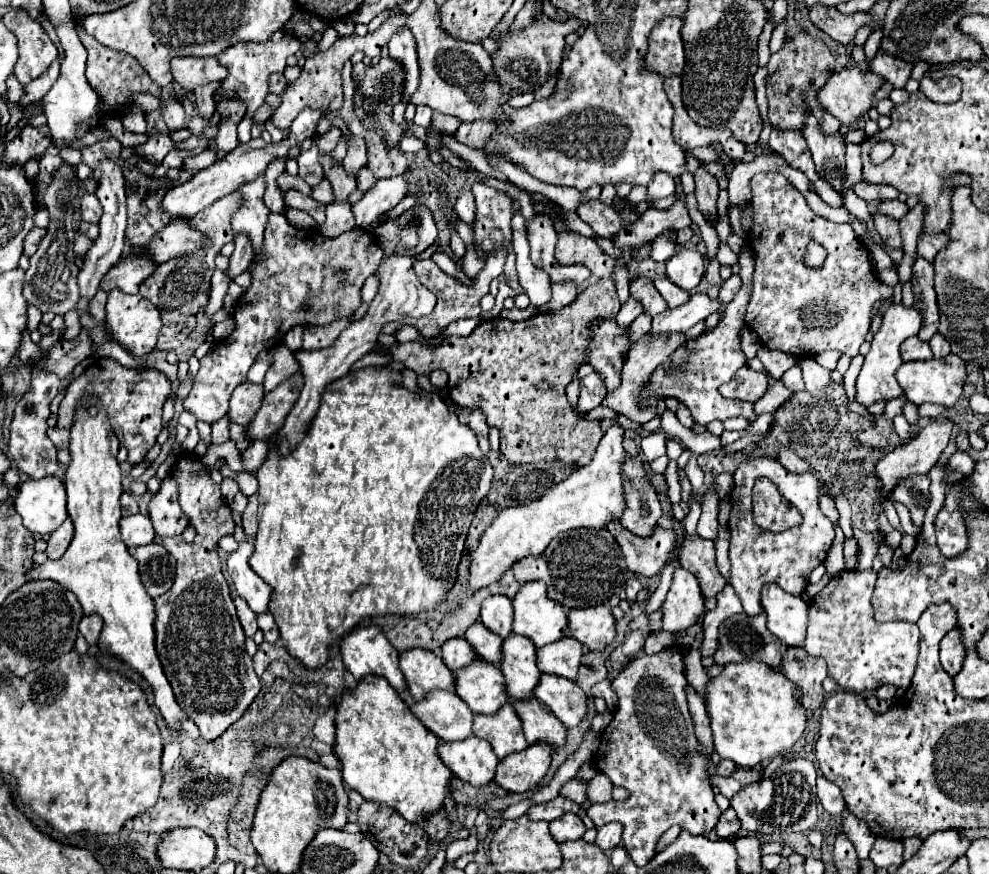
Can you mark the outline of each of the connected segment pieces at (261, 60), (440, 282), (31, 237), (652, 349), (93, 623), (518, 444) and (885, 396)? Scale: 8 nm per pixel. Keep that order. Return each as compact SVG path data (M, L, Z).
M278 31L278 33L274 33L274 39L266 41L266 45L232 45L230 49L226 49L226 53L218 55L220 65L224 65L230 71L230 75L226 77L226 81L220 87L220 91L222 91L220 95L232 91L236 95L236 99L240 99L240 101L244 101L248 105L248 111L246 111L243 120L241 120L237 127L238 141L240 143L247 143L252 139L252 117L254 111L260 105L264 105L264 99L268 95L268 77L272 73L284 71L286 59L290 55L296 55L300 49L302 49L302 45L300 45L300 41L294 35L284 33L284 31Z
M496 247L492 255L488 255L488 261L484 265L484 269L472 279L472 287L460 283L458 279L446 275L432 259L424 259L424 261L416 261L414 263L414 273L418 275L420 283L426 285L434 295L436 295L436 307L434 311L428 315L428 317L420 317L420 319L412 319L412 317L404 317L402 319L402 325L408 323L408 325L414 325L426 339L432 339L436 337L444 327L448 327L452 321L458 321L458 319L468 319L468 317L480 317L480 299L488 293L488 287L490 287L490 281L494 277L498 277L504 269L504 263L506 263L506 249L504 247Z
M34 227L34 229L26 235L26 239L24 239L24 255L26 255L26 257L32 257L32 255L34 255L34 251L36 251L36 247L38 247L38 241L40 241L42 235L44 235L44 229L38 229L38 227Z
M676 333L674 337L658 337L658 341L654 341L654 345L646 345L646 335L644 335L638 343L634 343L634 345L630 347L628 357L626 357L626 363L624 363L624 369L622 369L622 383L620 383L618 389L614 389L612 393L606 395L604 403L610 403L610 409L614 409L614 411L620 413L620 415L626 415L628 419L636 421L638 425L650 421L650 419L658 413L658 409L656 409L656 407L650 407L650 409L648 409L648 407L640 407L640 405L638 405L642 387L650 381L650 377L652 377L652 373L656 371L656 367L660 367L662 363L666 363L666 361L670 359L670 355L672 355L684 341L686 341L686 337Z
M82 617L80 625L78 625L80 633L84 635L84 639L88 641L88 645L98 645L98 637L100 637L100 629L102 629L102 621L100 617Z
M556 229L556 231L558 231L557 261L563 265L582 263L592 271L592 275L598 275L600 279L596 285L592 285L592 289L584 289L572 305L562 307L558 311L550 311L550 313L538 313L520 323L500 319L500 317L482 321L480 327L476 327L468 337L450 337L436 347L428 347L424 343L398 343L392 347L384 347L378 343L372 349L376 353L390 355L392 361L402 363L406 369L412 369L416 375L430 375L436 369L446 371L448 397L462 409L480 409L486 415L486 423L490 427L500 429L502 455L510 463L538 463L538 461L560 459L564 463L586 465L590 463L596 451L596 445L602 439L600 421L584 421L576 411L572 411L572 407L566 401L566 385L574 379L580 365L588 363L588 345L592 341L590 325L598 319L616 319L620 311L616 287L610 279L616 259L610 257L590 237L566 233L564 229Z
M890 305L890 309L884 315L880 331L872 339L872 349L864 357L862 371L860 371L858 379L856 379L856 403L874 405L874 403L880 403L880 401L886 403L890 399L896 399L896 397L904 395L902 387L896 381L896 371L904 363L902 357L900 357L900 345L908 337L916 335L920 325L922 325L922 317L920 317L920 313L914 307L908 309L904 305Z

